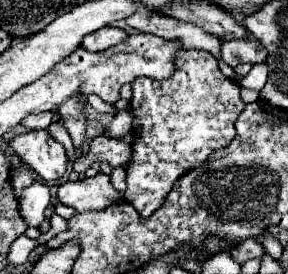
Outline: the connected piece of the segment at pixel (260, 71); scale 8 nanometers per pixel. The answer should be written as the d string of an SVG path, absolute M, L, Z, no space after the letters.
M257 64L251 68L251 72L247 76L243 76L241 86L259 92L265 86L265 80L267 80L267 64Z

